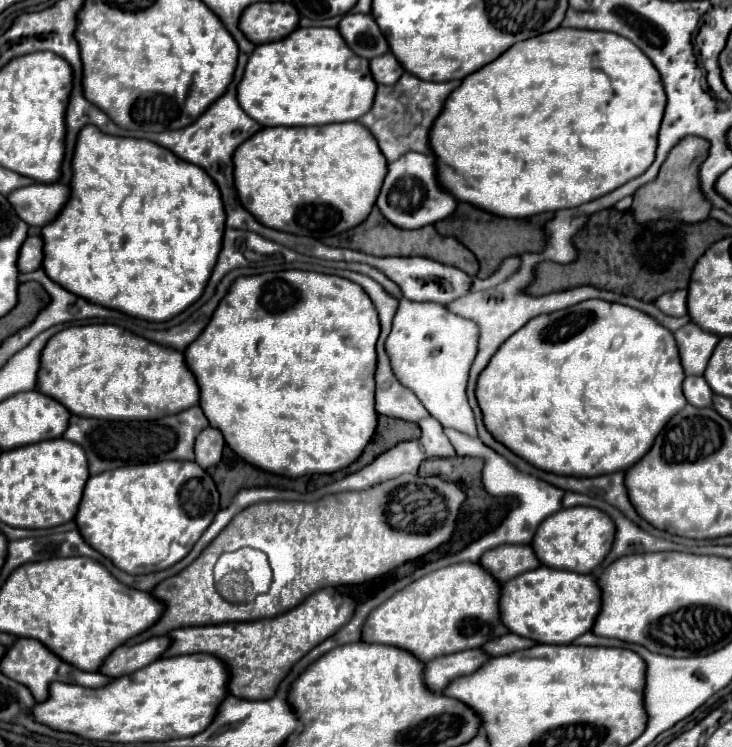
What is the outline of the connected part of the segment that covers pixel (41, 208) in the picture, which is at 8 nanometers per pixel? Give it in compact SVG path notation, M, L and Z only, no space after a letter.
M30 184L26 188L18 188L10 192L8 202L14 212L28 226L46 226L52 222L58 212L64 208L64 202L70 198L70 188L66 184Z

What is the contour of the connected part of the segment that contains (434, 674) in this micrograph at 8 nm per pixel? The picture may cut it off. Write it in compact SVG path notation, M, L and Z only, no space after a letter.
M480 648L440 656L436 660L430 660L424 666L424 684L430 692L442 692L454 678L472 674L486 660L488 660L488 656L484 656L484 652Z

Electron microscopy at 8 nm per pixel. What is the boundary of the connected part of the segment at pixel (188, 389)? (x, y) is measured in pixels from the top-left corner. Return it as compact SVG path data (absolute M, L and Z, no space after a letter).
M112 324L70 326L54 334L40 352L36 388L38 392L64 404L76 416L104 420L156 420L156 416L182 412L184 408L198 404L200 398L200 388L192 372L186 368L182 352L154 344Z

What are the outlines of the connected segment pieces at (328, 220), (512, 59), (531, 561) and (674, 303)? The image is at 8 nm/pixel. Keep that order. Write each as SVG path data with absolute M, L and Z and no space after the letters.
M358 122L262 128L236 148L232 162L240 204L260 224L312 238L334 236L364 222L388 166L372 134Z
M556 28L552 32L546 32L544 36L534 36L532 40L514 44L500 58L480 68L476 74L466 76L462 84L452 92L452 96L448 96L448 102L444 102L444 110L440 112L440 116L436 116L430 128L430 150L436 156L436 176L440 188L450 192L458 202L468 202L476 208L482 208L502 218L530 218L542 212L576 208L644 174L648 164L652 164L654 160L664 106L666 106L666 96L664 96L660 74L654 70L654 64L648 60L648 56L644 56L644 52L640 52L628 38L620 38L618 34L610 34L610 32L574 30L574 28Z
M498 546L480 558L480 566L500 584L540 566L532 546Z
M674 290L658 296L654 304L668 316L686 316L686 290Z

